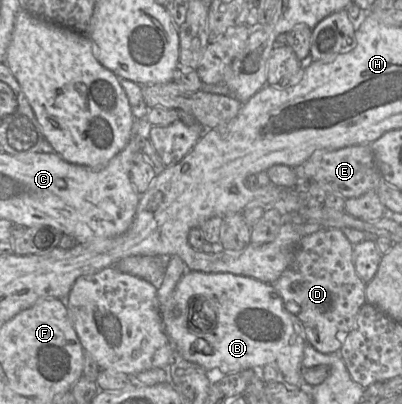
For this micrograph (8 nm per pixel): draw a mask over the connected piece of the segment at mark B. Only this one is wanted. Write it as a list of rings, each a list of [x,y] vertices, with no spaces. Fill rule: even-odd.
[[[187,271],[161,308],[161,316],[175,350],[207,372],[227,375],[272,365],[277,367],[286,383],[299,387],[306,384],[302,378],[307,343],[304,329],[298,318],[288,312],[282,297],[271,284],[232,273]],[[196,296],[209,300],[216,313],[216,326],[211,331],[200,331],[188,318],[190,303]]]

